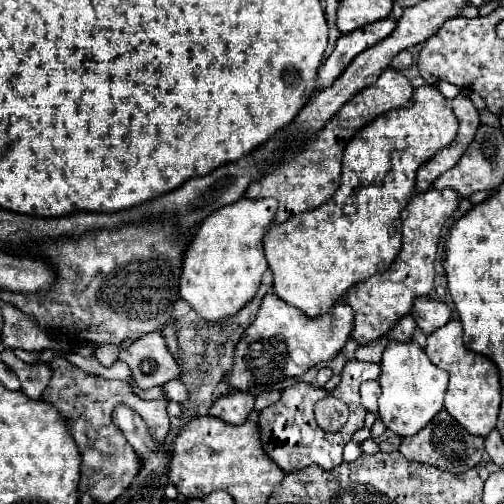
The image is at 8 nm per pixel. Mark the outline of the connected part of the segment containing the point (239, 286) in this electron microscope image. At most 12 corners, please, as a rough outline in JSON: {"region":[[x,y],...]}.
{"region":[[240,198],[194,228],[178,292],[222,320],[268,270],[274,198]]}

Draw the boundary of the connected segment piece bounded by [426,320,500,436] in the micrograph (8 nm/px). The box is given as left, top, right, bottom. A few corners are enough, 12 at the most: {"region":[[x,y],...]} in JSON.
{"region":[[462,322],[428,336],[450,374],[448,414],[488,436],[500,410],[496,364],[464,346]]}

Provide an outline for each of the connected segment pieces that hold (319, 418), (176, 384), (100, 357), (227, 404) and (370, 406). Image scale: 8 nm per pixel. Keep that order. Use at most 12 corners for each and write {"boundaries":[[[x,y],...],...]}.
{"boundaries":[[[328,396],[314,408],[322,430],[337,432],[348,418],[348,406]],[[180,380],[164,384],[164,394],[168,400],[186,402],[190,392]],[[102,344],[94,356],[102,366],[112,366],[120,348],[116,344]],[[248,392],[218,398],[210,414],[228,424],[244,424],[254,408]],[[364,382],[360,386],[362,404],[368,412],[378,416],[378,382]]]}

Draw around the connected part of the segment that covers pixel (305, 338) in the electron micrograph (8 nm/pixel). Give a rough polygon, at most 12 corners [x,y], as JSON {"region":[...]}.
{"region":[[266,294],[234,350],[238,390],[302,376],[348,342],[346,302],[310,318]]}

